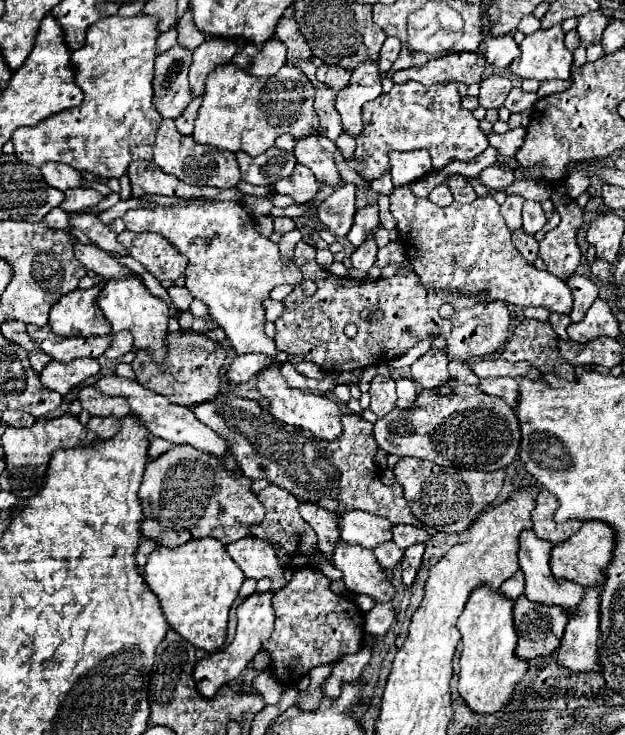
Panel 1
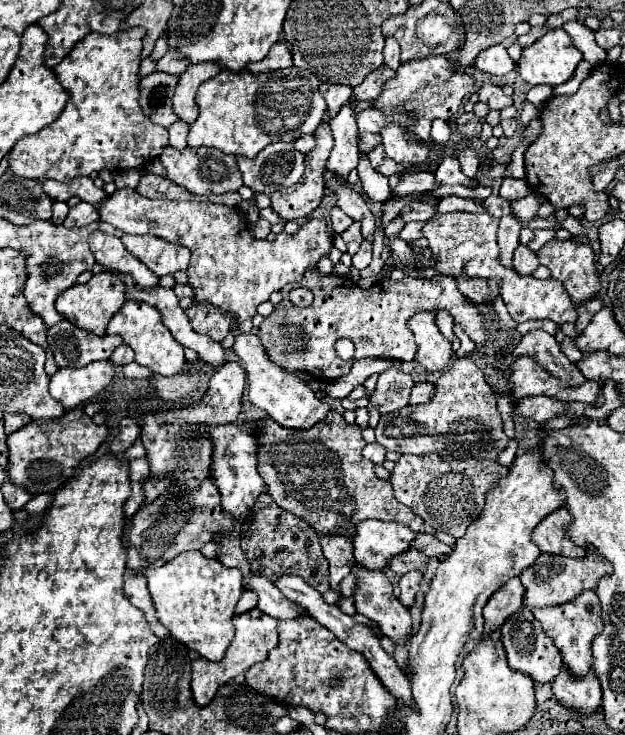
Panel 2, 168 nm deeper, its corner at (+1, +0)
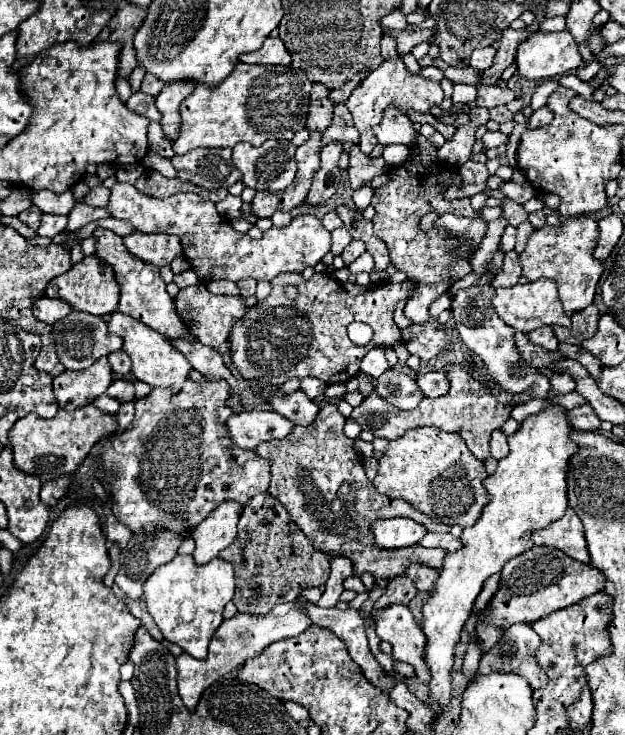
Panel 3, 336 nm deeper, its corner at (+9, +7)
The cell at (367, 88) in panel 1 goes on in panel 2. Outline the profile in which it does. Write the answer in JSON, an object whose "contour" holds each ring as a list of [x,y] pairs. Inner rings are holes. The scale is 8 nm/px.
{"contour":[[[344,104],[342,112],[338,112],[334,120],[330,120],[330,128],[334,132],[334,150],[330,154],[326,170],[338,178],[346,178],[350,170],[358,166],[360,160],[360,152],[356,144],[356,136],[358,136],[356,116],[348,104]]]}

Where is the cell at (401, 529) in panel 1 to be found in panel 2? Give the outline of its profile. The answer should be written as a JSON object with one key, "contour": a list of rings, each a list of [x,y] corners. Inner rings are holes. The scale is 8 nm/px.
{"contour":[[[416,534],[414,548],[420,552],[426,552],[426,556],[430,556],[430,558],[440,558],[440,556],[446,556],[452,552],[452,546],[442,544],[438,538],[434,538],[430,534]]]}

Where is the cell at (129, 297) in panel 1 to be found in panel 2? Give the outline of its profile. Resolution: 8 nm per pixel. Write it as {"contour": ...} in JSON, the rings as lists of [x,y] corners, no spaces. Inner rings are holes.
{"contour":[[[126,302],[122,306],[122,312],[118,312],[114,320],[110,320],[106,332],[122,336],[124,344],[136,352],[136,364],[150,368],[154,374],[176,376],[176,374],[186,372],[184,348],[178,346],[178,342],[170,336],[170,332],[166,332],[166,326],[162,324],[158,310],[148,308],[144,302]]]}

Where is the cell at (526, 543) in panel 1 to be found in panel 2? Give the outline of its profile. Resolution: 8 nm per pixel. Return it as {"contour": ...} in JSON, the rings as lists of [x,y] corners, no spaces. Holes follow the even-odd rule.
{"contour":[[[582,592],[578,600],[572,600],[570,604],[562,604],[560,608],[538,608],[534,612],[536,620],[540,620],[546,636],[550,636],[556,644],[556,648],[562,652],[564,666],[570,670],[574,678],[582,678],[590,672],[594,666],[594,656],[592,656],[592,642],[598,634],[602,634],[602,616],[600,616],[600,600],[596,592]]]}

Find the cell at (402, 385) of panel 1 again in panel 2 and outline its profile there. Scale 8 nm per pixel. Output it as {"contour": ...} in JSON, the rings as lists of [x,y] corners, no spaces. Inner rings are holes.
{"contour":[[[418,382],[410,394],[410,404],[424,404],[434,398],[436,386],[432,382]]]}

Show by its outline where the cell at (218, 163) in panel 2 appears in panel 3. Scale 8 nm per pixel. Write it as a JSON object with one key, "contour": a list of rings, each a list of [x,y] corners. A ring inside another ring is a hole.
{"contour":[[[192,149],[190,153],[184,153],[182,157],[172,157],[172,165],[178,171],[178,177],[182,181],[190,181],[202,189],[220,189],[234,185],[242,175],[232,163],[232,149]]]}

